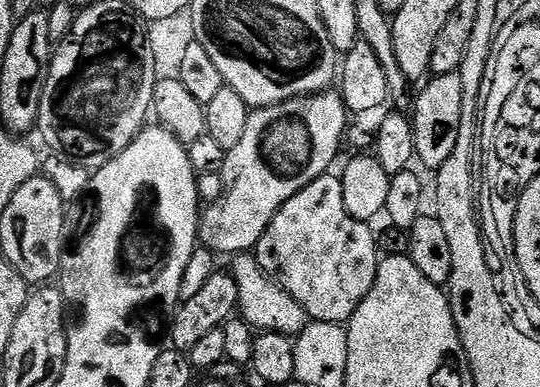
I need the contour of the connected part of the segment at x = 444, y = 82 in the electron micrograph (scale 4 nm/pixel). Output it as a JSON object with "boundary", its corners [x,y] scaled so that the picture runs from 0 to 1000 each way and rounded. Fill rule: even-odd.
{"boundary":[[[852,186],[811,199],[796,196],[780,225],[772,253],[765,261],[765,292],[761,289],[765,393],[776,426],[780,416],[781,439],[807,442],[820,432],[820,421],[828,421],[828,411],[835,411],[843,390],[843,370],[850,359],[850,328],[861,300],[857,292],[857,204]]]}

